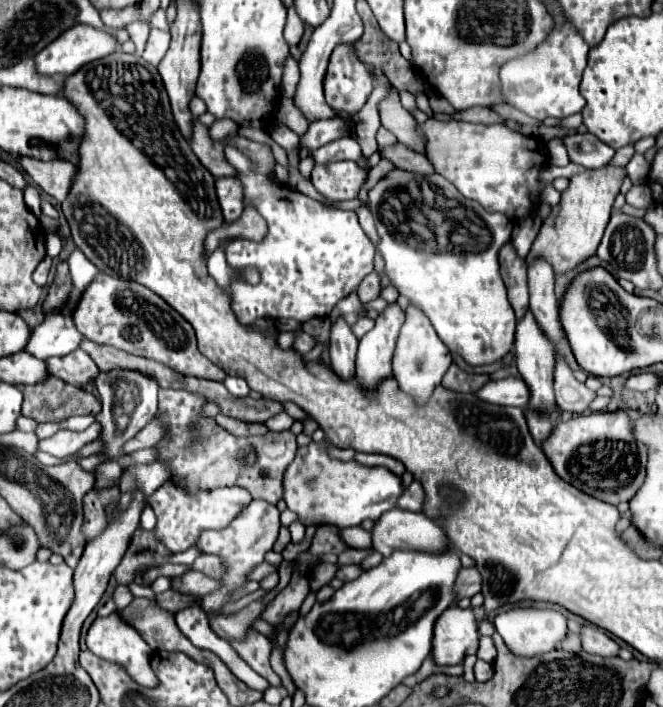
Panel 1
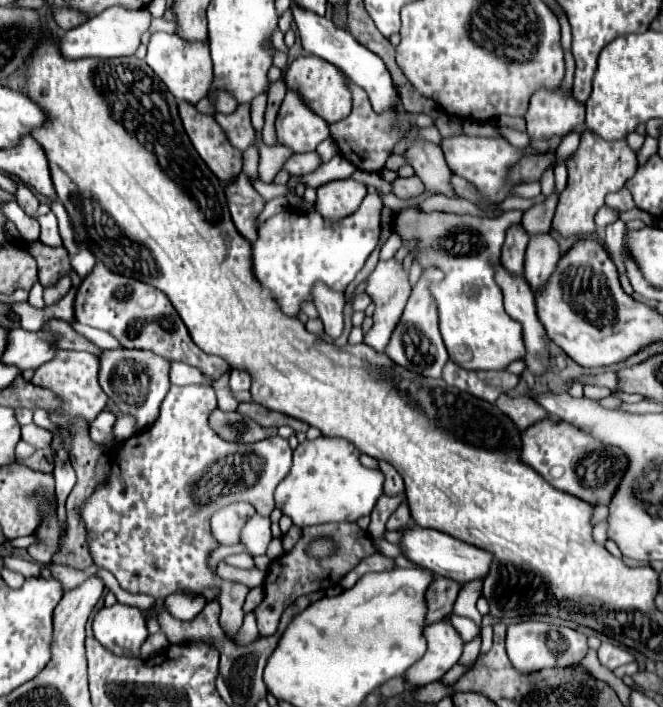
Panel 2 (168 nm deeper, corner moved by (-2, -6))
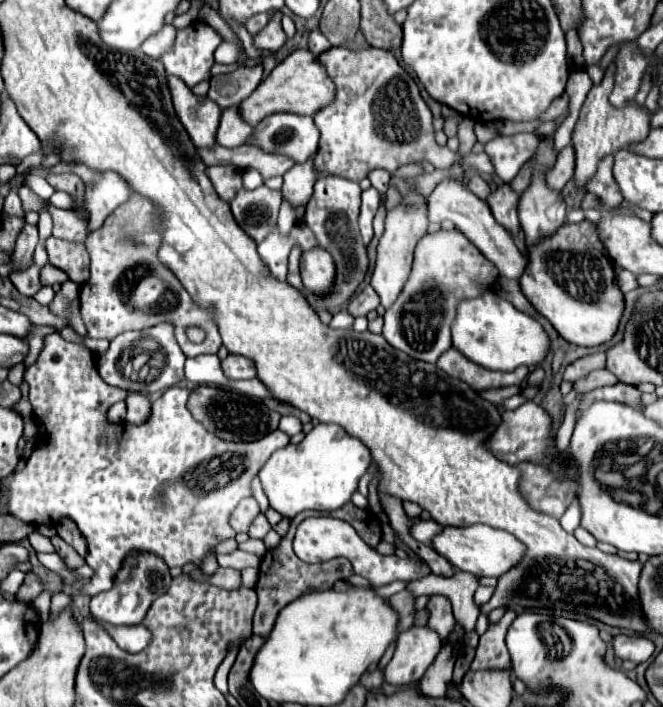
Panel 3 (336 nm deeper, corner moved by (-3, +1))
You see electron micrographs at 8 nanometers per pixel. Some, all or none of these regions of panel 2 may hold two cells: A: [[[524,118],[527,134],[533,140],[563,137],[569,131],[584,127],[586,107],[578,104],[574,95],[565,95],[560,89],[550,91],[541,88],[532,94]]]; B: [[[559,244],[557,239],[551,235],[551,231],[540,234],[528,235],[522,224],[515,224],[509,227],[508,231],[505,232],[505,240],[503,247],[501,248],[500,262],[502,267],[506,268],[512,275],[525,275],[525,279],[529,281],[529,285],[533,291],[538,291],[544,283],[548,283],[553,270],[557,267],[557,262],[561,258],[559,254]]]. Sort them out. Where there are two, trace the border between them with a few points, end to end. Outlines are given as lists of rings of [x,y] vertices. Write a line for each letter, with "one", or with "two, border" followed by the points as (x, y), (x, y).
A: one
B: two, border (530, 235), (524, 251), (522, 274)

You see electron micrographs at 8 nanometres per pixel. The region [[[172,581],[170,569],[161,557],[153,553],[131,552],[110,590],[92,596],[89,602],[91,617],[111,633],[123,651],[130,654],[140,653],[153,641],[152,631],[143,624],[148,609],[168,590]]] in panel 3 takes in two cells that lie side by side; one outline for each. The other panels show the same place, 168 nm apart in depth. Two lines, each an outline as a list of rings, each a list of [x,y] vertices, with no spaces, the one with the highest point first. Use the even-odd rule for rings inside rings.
[[[131,552],[131,555],[126,557],[125,564],[122,565],[122,570],[117,574],[117,580],[110,590],[92,596],[89,602],[91,617],[113,628],[143,624],[150,606],[168,590],[172,581],[170,569],[161,557],[153,553]]]
[[[101,622],[101,625],[111,633],[117,645],[130,654],[140,653],[153,641],[152,631],[144,624],[121,626],[121,628],[113,628],[103,622]]]

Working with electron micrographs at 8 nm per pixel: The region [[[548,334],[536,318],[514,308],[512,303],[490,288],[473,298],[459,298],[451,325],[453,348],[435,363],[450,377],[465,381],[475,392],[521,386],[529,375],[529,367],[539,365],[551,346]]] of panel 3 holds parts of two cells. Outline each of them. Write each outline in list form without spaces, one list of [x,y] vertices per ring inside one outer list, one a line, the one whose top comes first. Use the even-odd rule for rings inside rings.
[[[490,288],[473,298],[459,298],[451,325],[454,350],[470,361],[495,371],[510,372],[521,366],[539,365],[551,346],[548,336],[536,318],[518,311]]]
[[[454,348],[444,352],[435,364],[450,377],[465,381],[475,392],[515,385],[521,386],[529,375],[529,367],[525,366],[510,372],[486,369],[486,367],[470,361]]]

